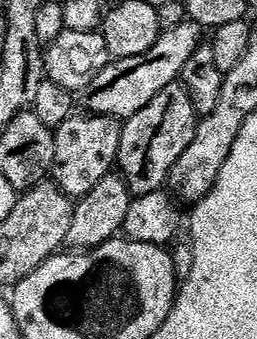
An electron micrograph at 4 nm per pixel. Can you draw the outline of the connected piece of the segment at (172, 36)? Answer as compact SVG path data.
M182 21L172 31L164 30L156 44L148 52L140 56L125 57L108 63L103 71L97 73L95 80L87 87L86 110L92 115L104 115L110 119L126 121L131 116L141 113L161 89L165 89L170 83L176 82L182 76L185 65L193 53L204 42L204 28L198 27L190 21Z

